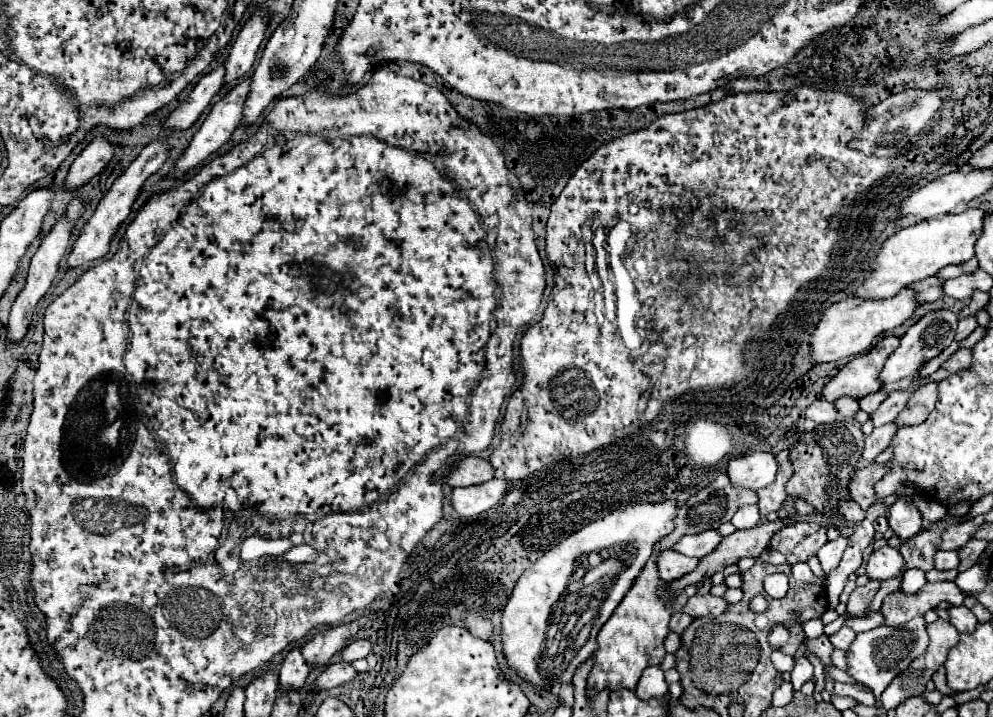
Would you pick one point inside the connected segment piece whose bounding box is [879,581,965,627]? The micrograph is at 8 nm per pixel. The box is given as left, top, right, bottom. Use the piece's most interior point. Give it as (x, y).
(897, 608)

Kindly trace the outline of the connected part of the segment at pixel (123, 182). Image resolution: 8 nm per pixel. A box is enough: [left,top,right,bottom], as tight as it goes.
[67,141,169,267]

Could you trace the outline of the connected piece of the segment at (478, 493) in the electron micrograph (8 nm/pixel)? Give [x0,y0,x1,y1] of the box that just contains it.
[451,479,507,519]

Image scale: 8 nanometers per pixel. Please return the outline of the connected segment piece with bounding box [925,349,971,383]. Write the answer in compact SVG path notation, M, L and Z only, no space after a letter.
M959 349L959 351L955 351L947 361L943 361L941 367L939 367L933 375L929 375L929 377L925 379L925 383L947 379L949 375L953 375L953 373L957 373L959 369L965 369L965 367L969 367L969 365L971 365L971 351L969 351L969 349Z

